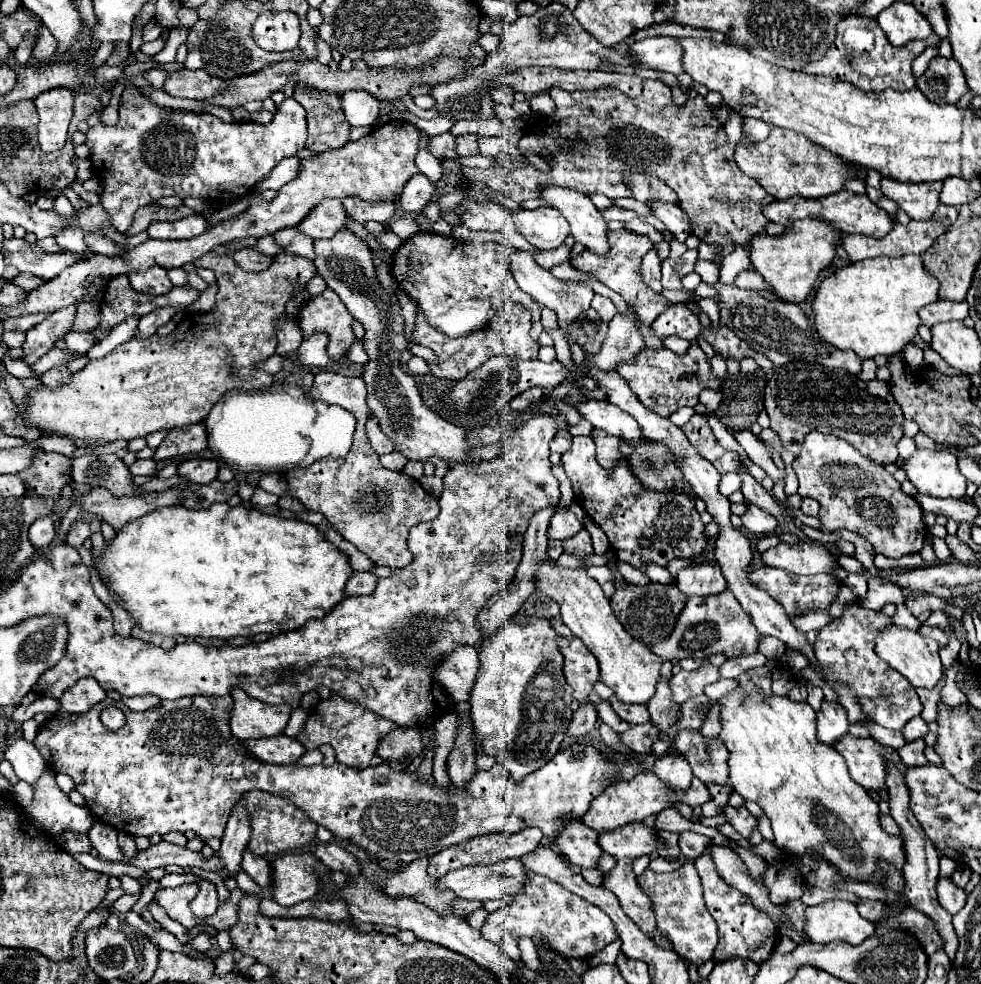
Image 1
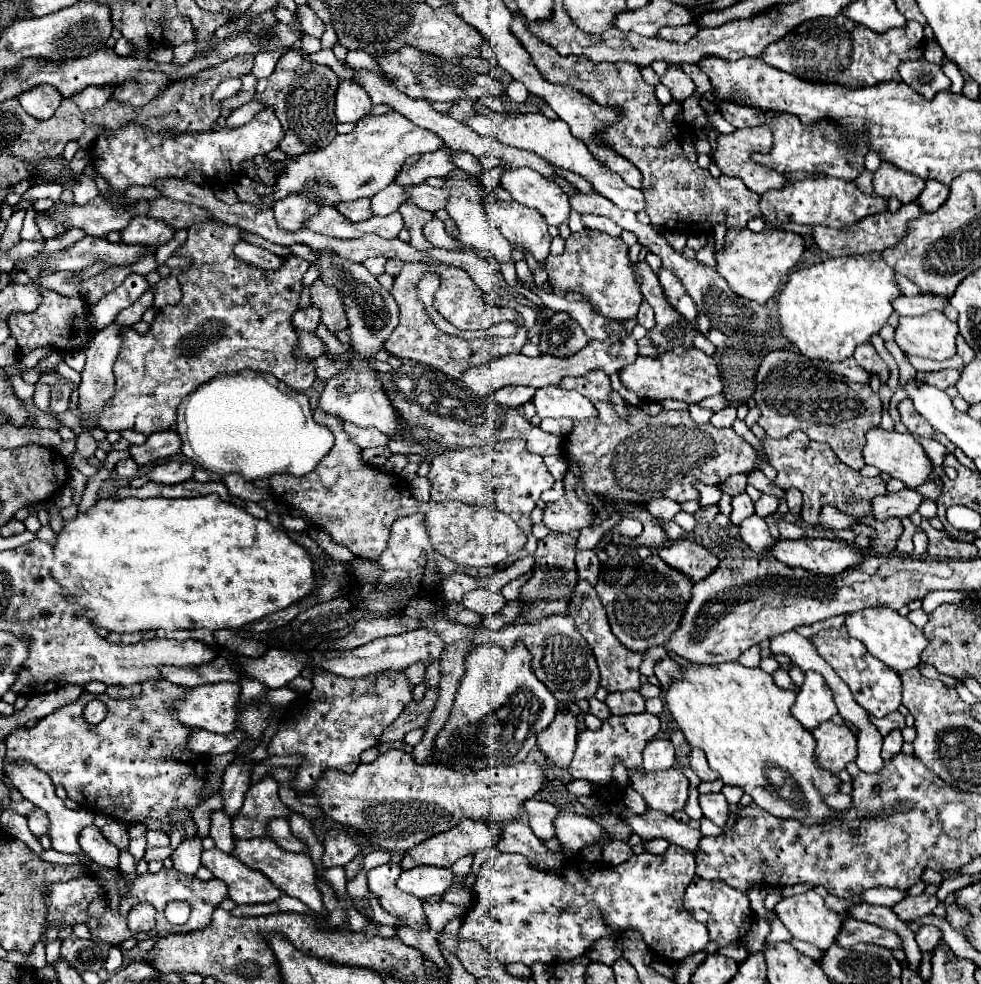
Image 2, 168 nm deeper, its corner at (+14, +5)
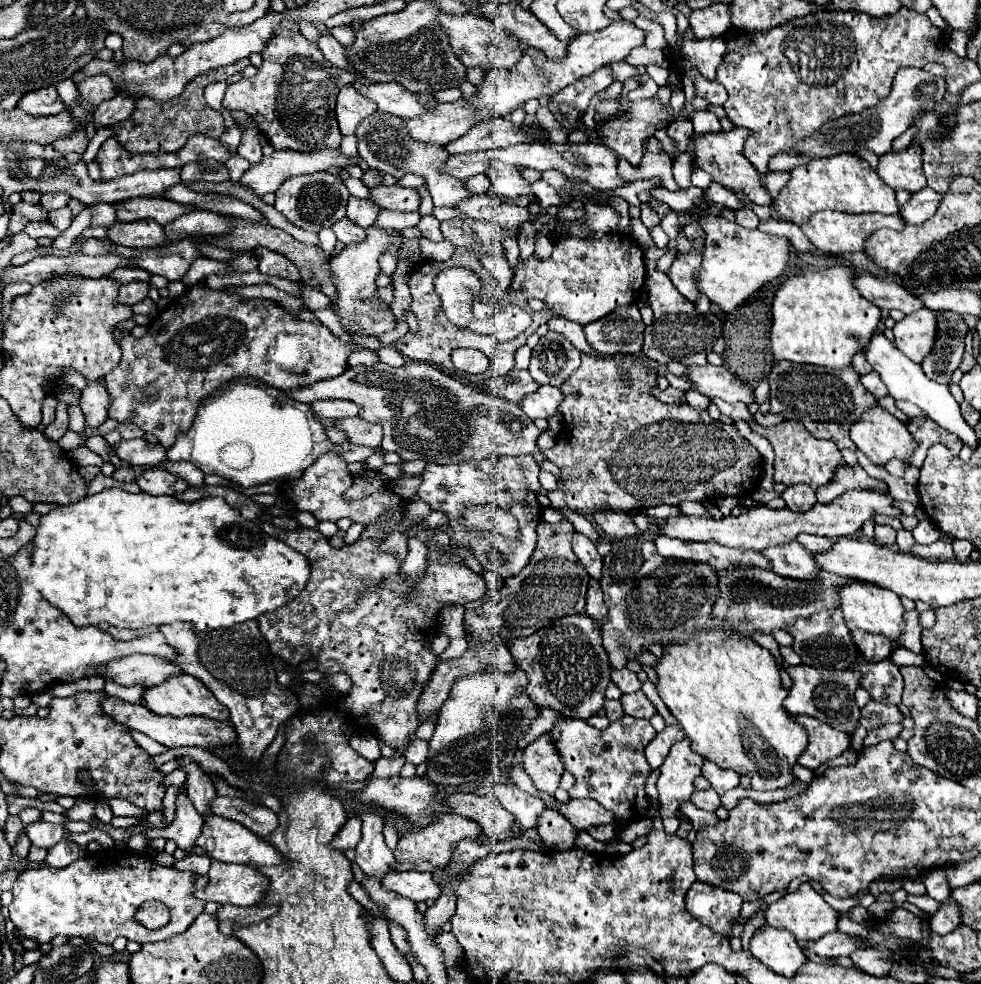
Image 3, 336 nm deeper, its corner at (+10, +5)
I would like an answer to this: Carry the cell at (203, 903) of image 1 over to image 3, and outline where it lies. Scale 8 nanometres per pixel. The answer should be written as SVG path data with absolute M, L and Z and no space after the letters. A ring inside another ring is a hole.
M182 792L182 794L178 794L176 818L170 826L166 826L164 829L144 829L139 826L131 826L128 831L131 836L144 833L149 840L159 837L172 839L178 844L178 848L190 850L190 848L194 848L194 842L202 832L202 820L204 818L198 816L198 812L194 812L194 804L190 804L190 798L186 796L186 792Z

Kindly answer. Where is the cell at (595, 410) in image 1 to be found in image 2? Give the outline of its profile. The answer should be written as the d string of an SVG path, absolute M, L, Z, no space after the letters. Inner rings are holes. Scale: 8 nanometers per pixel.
M558 386L538 388L534 396L536 412L540 418L572 418L572 420L592 420L598 418L598 410L590 400L574 390L562 390Z

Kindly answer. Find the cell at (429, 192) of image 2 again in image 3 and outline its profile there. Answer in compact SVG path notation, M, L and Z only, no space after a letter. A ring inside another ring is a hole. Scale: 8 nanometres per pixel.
M378 186L370 188L370 200L378 208L386 210L398 210L398 212L414 212L420 206L420 196L414 188L402 188L402 186Z

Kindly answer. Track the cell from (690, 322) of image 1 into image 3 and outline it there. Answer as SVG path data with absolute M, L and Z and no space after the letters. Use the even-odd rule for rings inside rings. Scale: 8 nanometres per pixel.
M692 250L688 254L678 254L672 268L668 270L668 278L672 280L672 284L676 286L676 290L688 298L690 302L696 300L698 290L696 290L696 282L694 282L694 272L698 270L698 264L702 262L702 252L700 250Z

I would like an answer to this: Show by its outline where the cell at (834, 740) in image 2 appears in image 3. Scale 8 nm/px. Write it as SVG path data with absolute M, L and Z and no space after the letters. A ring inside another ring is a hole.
M792 716L798 724L802 724L808 732L808 746L798 758L798 762L810 770L818 768L820 764L840 756L850 746L850 736L846 732L840 732L820 720L814 720L810 716Z

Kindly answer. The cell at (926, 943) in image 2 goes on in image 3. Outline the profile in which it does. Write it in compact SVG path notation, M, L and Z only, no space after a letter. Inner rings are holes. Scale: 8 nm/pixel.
M954 900L942 902L942 906L932 914L930 928L936 934L948 934L960 924L960 908L954 904Z

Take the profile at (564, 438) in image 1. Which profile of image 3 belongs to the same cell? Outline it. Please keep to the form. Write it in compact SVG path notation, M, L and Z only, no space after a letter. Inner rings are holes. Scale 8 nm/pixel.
M406 362L402 368L388 364L356 366L338 378L318 380L306 388L286 390L294 402L316 402L324 398L350 400L360 406L360 418L384 428L382 450L398 452L402 460L424 460L436 464L456 464L482 460L490 454L534 454L540 430L518 408L492 392L474 390L448 376L432 364Z

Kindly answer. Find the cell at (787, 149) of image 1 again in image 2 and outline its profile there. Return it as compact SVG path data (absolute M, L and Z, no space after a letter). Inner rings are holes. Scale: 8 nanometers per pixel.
M754 126L754 128L740 128L732 134L720 134L718 138L718 150L714 154L714 160L718 164L718 168L722 170L722 174L726 176L734 176L734 178L740 178L748 190L756 192L756 194L764 194L766 190L772 190L772 188L782 188L788 184L788 178L782 176L782 172L774 172L774 168L770 166L764 166L764 164L758 164L754 162L752 154L758 152L758 154L766 154L770 152L772 148L772 132L766 128L766 126Z

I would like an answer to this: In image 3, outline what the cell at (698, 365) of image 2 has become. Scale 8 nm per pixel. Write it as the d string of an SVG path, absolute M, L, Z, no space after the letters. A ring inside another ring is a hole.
M692 366L688 380L694 384L694 390L712 398L722 398L726 402L744 402L750 406L754 402L754 390L742 384L728 368L724 366Z

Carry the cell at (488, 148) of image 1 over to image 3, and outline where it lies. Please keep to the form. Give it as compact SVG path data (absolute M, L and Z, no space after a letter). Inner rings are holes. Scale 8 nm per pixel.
M390 82L390 84L352 84L362 96L366 96L368 100L372 100L378 110L382 112L390 112L396 116L404 116L404 118L416 118L420 114L424 114L426 110L432 110L434 106L438 106L438 102L434 102L430 108L418 102L418 98L404 90L400 84Z

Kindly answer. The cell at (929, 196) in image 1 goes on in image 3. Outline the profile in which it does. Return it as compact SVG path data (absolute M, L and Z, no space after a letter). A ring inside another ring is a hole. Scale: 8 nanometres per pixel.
M910 144L904 150L886 152L880 158L876 172L882 182L894 190L918 192L926 186L922 172L922 148L918 148L916 144Z

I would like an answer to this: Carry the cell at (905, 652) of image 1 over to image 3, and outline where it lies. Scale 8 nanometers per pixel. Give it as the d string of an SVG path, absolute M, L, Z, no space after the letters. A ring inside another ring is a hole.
M854 580L854 582L848 582L848 584L840 586L838 598L840 598L842 612L844 612L844 620L846 620L846 624L848 624L850 630L862 628L866 632L884 634L892 642L896 642L896 638L902 632L902 614L904 614L904 608L900 604L900 598L894 596L894 592L890 592L886 588L878 588L876 584L866 584L862 580Z

